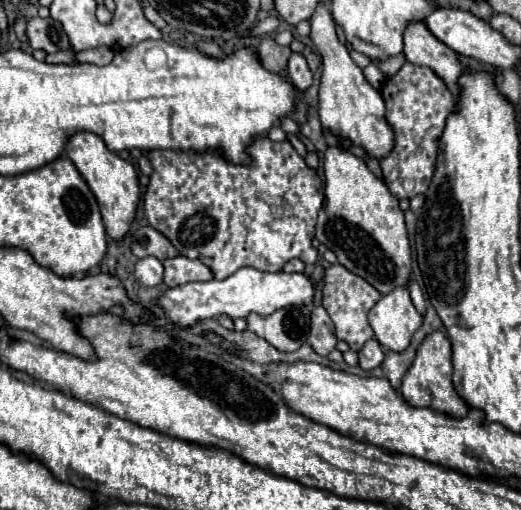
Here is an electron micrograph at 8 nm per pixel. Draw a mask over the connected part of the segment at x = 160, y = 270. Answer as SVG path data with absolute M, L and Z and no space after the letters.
M142 258L136 264L136 278L144 284L144 286L158 286L162 282L162 274L164 274L164 266L158 258Z

